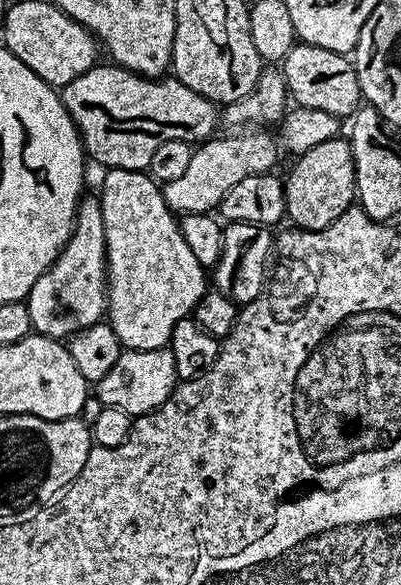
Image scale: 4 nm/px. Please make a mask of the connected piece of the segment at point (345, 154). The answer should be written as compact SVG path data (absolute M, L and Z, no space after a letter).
M342 137L320 141L320 145L312 145L312 149L293 161L294 168L284 179L286 219L303 231L319 231L332 225L332 221L347 211L356 199L356 169L349 142Z

